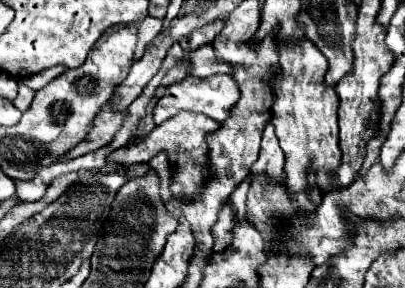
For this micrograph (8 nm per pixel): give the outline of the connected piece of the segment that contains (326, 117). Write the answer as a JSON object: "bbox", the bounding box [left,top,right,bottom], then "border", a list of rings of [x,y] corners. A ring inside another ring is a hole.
{"bbox":[273,35,341,195],"border":[[[303,35],[299,39],[301,43],[291,43],[291,47],[283,47],[281,53],[281,73],[275,81],[275,103],[273,103],[273,119],[275,133],[279,137],[281,149],[285,153],[285,177],[287,187],[291,195],[297,195],[307,189],[307,171],[313,169],[317,173],[317,185],[323,193],[335,189],[335,181],[327,175],[327,171],[333,171],[341,163],[341,149],[339,149],[339,129],[337,129],[337,107],[339,107],[339,95],[335,87],[323,87],[323,75],[327,73],[327,59],[323,59],[323,53],[317,51],[315,43]]]}

